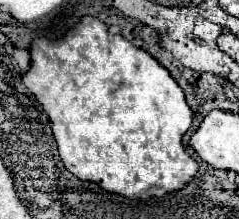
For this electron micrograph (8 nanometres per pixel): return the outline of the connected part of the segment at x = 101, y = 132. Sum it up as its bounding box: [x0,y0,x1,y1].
[23,16,199,202]

